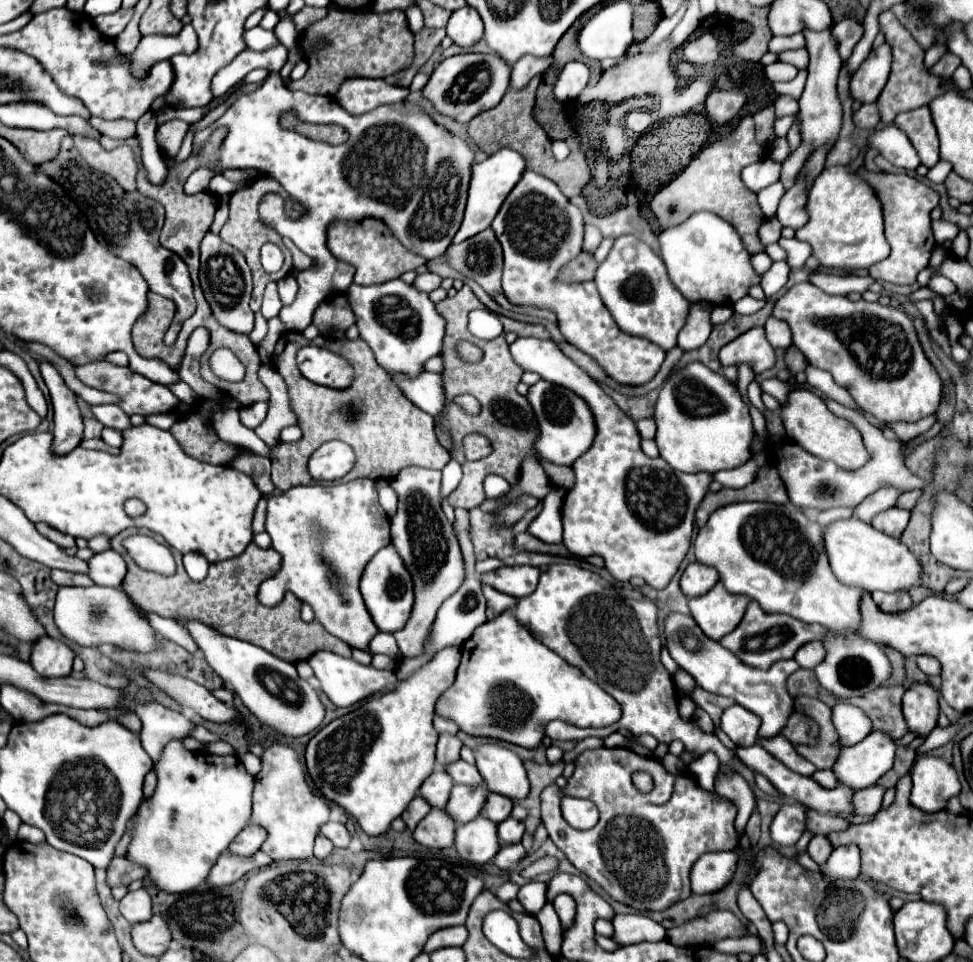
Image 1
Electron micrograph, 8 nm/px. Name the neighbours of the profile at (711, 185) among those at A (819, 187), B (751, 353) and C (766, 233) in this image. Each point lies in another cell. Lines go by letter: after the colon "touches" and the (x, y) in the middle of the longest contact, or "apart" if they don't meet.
A: apart
B: apart
C: touches (757, 234)

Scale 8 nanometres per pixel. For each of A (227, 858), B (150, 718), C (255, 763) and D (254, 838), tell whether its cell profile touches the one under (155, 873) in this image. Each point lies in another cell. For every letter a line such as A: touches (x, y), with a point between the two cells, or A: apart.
A: touches (212, 866)
B: touches (164, 748)
C: touches (245, 768)
D: touches (236, 835)

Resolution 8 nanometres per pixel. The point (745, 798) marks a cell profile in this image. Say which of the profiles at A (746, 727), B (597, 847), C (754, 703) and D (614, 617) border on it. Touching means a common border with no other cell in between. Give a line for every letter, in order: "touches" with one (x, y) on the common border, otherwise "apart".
A: apart
B: touches (736, 809)
C: apart
D: touches (727, 774)

